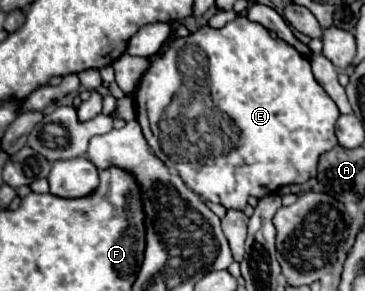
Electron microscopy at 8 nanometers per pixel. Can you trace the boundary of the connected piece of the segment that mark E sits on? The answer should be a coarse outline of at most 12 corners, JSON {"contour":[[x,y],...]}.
{"contour":[[237,16],[189,38],[223,120],[175,128],[173,50],[139,84],[151,150],[237,210],[317,174],[337,104]]}

